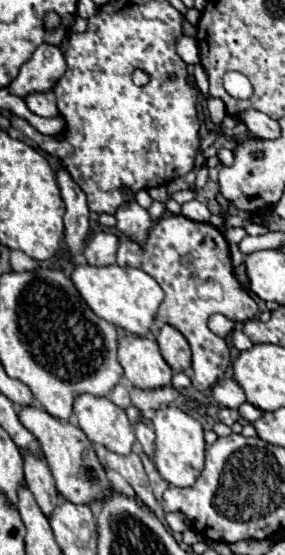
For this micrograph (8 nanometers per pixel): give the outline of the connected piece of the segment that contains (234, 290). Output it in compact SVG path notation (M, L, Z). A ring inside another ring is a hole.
M164 216L152 226L146 242L142 244L128 240L128 236L120 236L116 264L120 268L140 268L160 284L166 298L160 304L156 318L178 328L190 342L194 370L192 386L198 392L208 392L230 366L228 344L210 332L206 324L208 318L220 312L232 322L246 322L258 314L256 302L240 288L232 274L230 250L222 232L212 224L194 222L186 216ZM202 286L204 294L198 292Z

